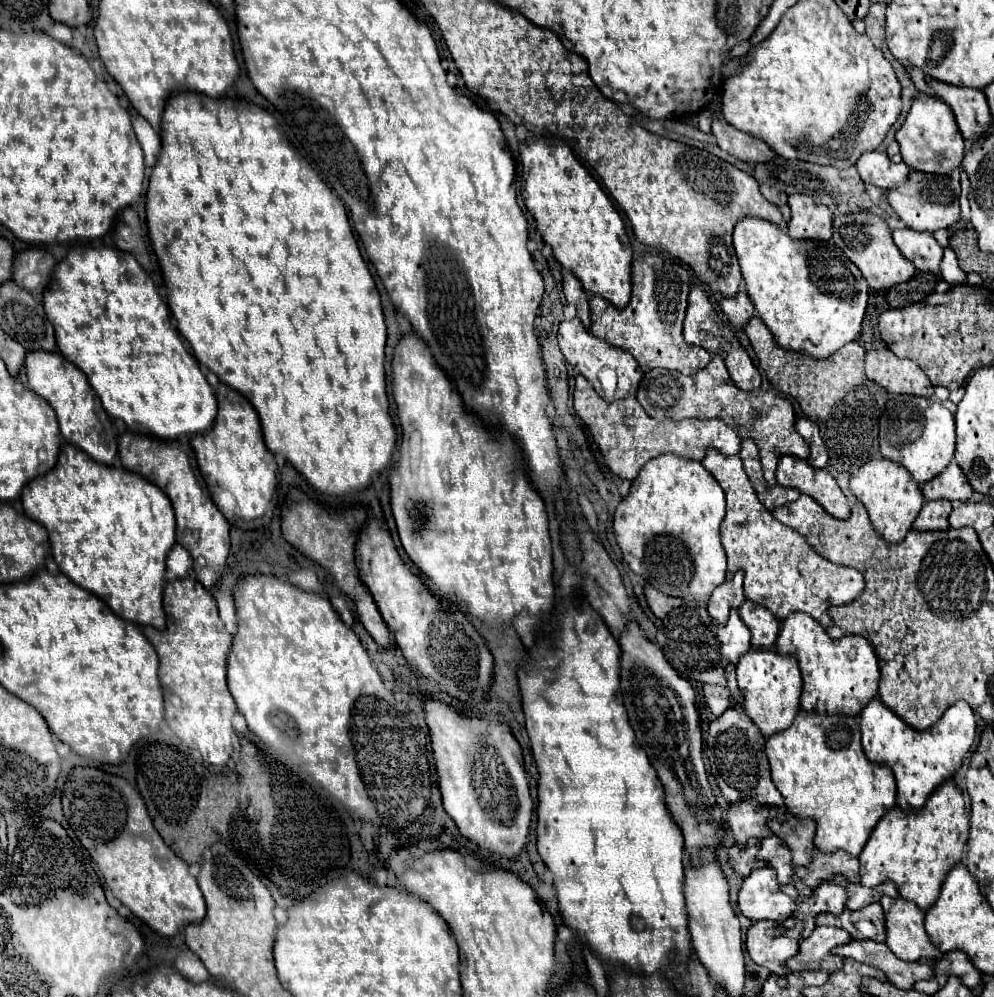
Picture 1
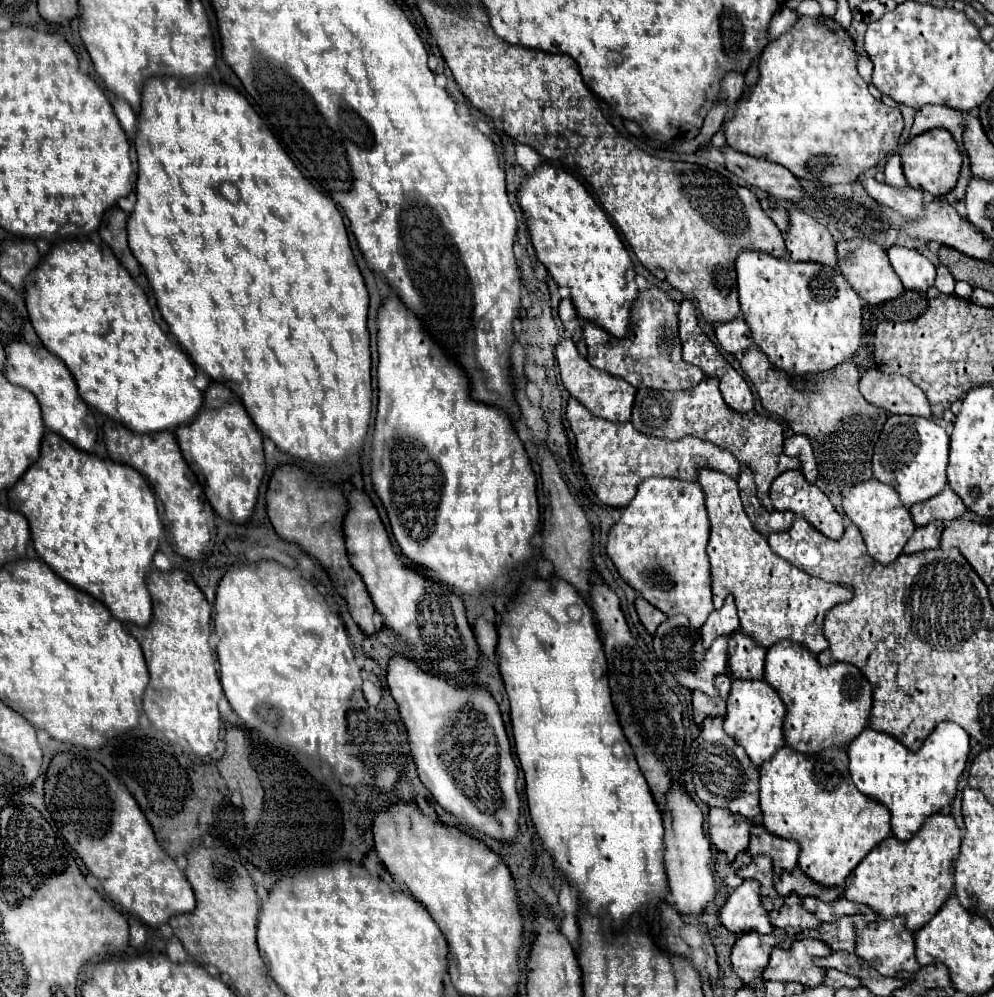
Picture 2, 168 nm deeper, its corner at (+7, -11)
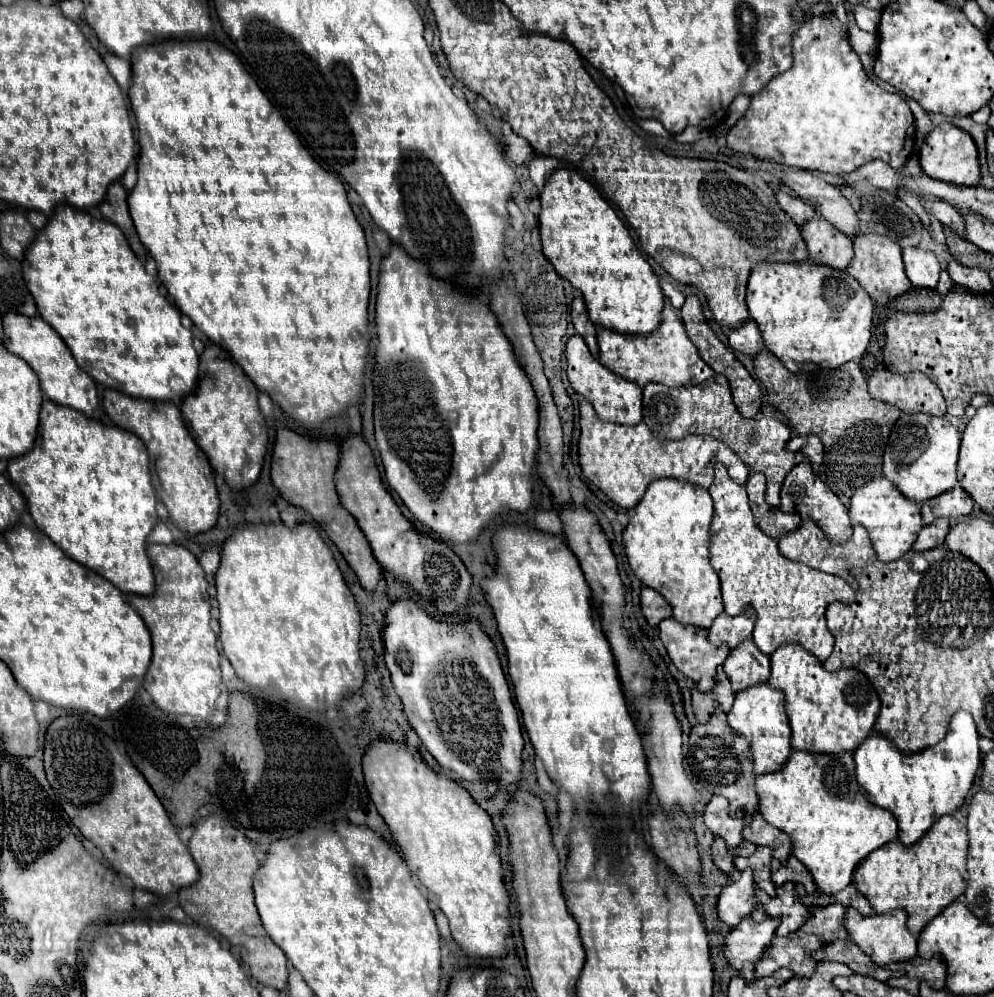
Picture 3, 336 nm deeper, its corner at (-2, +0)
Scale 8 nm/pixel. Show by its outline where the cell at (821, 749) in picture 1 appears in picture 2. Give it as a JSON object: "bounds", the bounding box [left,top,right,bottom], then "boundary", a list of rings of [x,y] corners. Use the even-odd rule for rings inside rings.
{"bounds":[760,746,890,888],"boundary":[[[788,746],[780,748],[768,764],[760,766],[760,808],[764,814],[764,828],[778,838],[798,842],[798,868],[826,888],[842,886],[858,862],[890,836],[890,812],[856,790],[848,774],[848,756],[844,748],[830,748],[812,756],[794,752]]]}

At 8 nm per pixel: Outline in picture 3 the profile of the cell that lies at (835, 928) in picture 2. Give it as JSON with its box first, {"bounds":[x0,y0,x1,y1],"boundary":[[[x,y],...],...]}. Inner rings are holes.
{"bounds":[799,903,849,943],"boundary":[[[833,903],[823,909],[815,907],[809,911],[813,917],[799,929],[799,935],[815,933],[823,943],[831,943],[837,939],[849,939],[849,933],[843,927],[843,917],[847,909],[841,903]]]}

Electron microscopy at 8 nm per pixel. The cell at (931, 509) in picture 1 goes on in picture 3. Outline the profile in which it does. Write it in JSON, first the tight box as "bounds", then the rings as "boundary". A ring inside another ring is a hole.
{"bounds":[913,519,949,551],"boundary":[[[937,519],[919,531],[919,537],[913,543],[913,549],[925,551],[925,549],[933,549],[937,545],[943,545],[947,533],[949,533],[949,519]]]}

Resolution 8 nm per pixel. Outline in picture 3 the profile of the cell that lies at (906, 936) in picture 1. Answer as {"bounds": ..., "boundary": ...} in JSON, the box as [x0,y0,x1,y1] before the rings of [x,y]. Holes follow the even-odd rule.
{"bounds":[845,907,917,965],"boundary":[[[849,907],[845,913],[845,929],[853,943],[857,943],[877,965],[889,965],[895,961],[909,961],[917,955],[917,937],[907,929],[907,913],[903,909],[889,911],[885,915],[861,915],[857,909]]]}

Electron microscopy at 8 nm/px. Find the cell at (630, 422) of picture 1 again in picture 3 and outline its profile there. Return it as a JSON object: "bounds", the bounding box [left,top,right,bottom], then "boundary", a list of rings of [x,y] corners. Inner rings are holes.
{"bounds":[579,399,749,509],"boundary":[[[587,399],[579,401],[579,413],[581,413],[579,463],[583,475],[623,509],[635,507],[643,497],[647,485],[659,477],[685,479],[707,489],[711,485],[711,471],[715,461],[725,463],[731,479],[735,479],[741,485],[749,477],[749,467],[741,461],[741,457],[737,459],[737,453],[733,453],[723,441],[715,437],[689,435],[679,441],[671,441],[665,437],[657,439],[643,421],[637,425],[617,425],[601,421]]]}

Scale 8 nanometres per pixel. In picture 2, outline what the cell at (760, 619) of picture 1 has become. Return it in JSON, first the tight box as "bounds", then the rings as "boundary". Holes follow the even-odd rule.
{"bounds":[728,630,766,680],"boundary":[[[742,630],[734,632],[728,640],[728,672],[736,680],[758,680],[764,674],[766,648],[756,646]]]}

